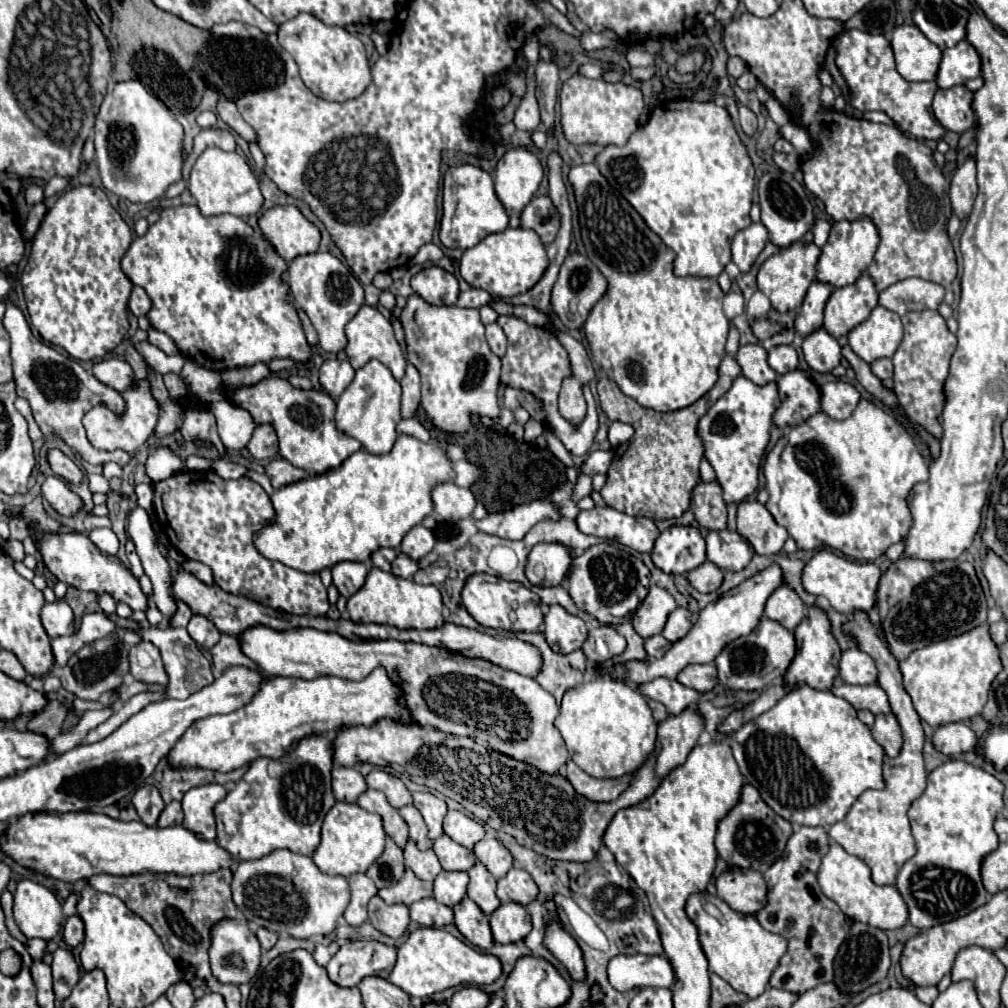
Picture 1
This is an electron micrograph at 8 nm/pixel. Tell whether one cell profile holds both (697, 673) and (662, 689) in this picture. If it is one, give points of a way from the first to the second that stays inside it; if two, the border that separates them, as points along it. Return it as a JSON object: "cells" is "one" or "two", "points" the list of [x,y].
{"cells":"two","points":[[677,679],[677,681],[680,682],[680,684],[683,684],[685,687],[692,688],[692,690],[696,690],[696,692],[699,692],[701,695]]}

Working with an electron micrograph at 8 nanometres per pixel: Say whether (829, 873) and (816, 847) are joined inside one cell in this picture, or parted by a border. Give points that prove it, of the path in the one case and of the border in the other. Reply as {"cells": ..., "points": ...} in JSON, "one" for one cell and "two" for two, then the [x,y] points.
{"cells":"two","points":[[832,842],[828,854],[822,860],[822,865],[818,872],[818,882],[822,892],[830,900],[833,900],[842,911]]}

